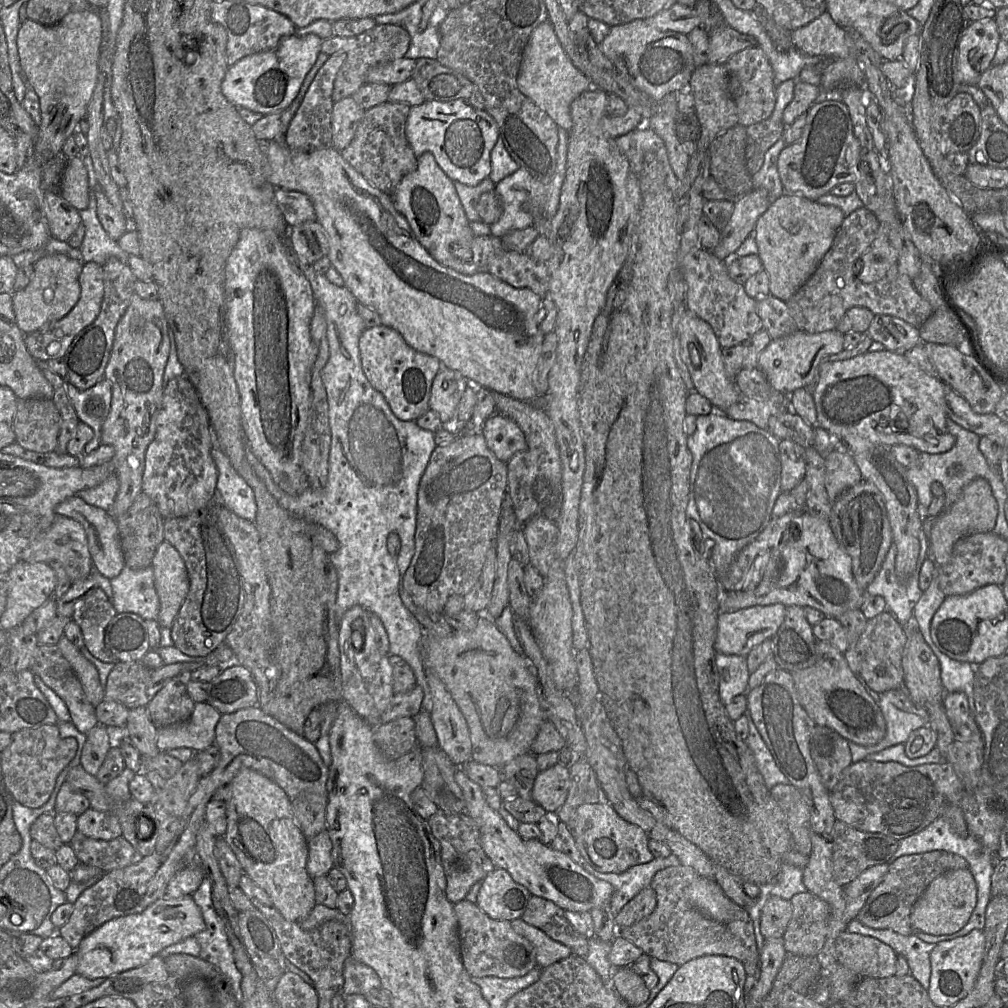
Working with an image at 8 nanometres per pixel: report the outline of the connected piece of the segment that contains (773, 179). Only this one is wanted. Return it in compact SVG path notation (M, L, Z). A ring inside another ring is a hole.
M781 137L767 150L761 169L752 176L754 188L764 189L767 192L769 204L786 193L778 172L778 157L786 145L784 138Z

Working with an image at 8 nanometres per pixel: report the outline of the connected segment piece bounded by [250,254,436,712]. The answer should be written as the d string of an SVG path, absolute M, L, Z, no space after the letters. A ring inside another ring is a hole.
M291 254L291 259L297 263L307 280L309 281L314 297L317 301L317 305L321 307L323 312L324 318L327 324L327 340L329 345L329 359L326 365L323 367L321 371L321 379L324 384L327 393L327 401L328 401L328 414L329 414L329 426L331 431L331 445L330 445L330 452L329 452L329 460L328 460L328 481L326 486L323 489L313 490L308 487L302 494L298 496L292 496L284 491L282 491L272 480L269 471L263 466L263 464L252 454L250 456L250 464L253 467L257 476L261 479L261 481L265 484L268 491L274 496L277 500L279 505L287 510L292 516L310 522L315 523L320 526L323 526L327 530L331 531L337 538L339 542L339 549L330 555L330 561L335 567L338 575L338 591L337 591L337 600L336 600L336 618L340 621L344 613L355 605L359 605L363 607L365 610L376 614L380 620L382 621L385 630L388 635L389 639L389 654L390 655L397 655L402 657L408 665L411 667L415 674L416 683L423 689L424 697L422 700L422 709L430 712L432 707L432 696L429 688L429 684L424 672L424 662L423 662L423 655L421 651L421 641L424 637L424 630L420 623L417 621L415 616L405 607L403 601L400 597L399 590L401 585L401 580L403 574L407 571L413 555L415 553L415 530L416 530L416 519L417 519L417 493L419 488L420 480L423 476L423 473L428 465L429 459L431 457L432 452L436 448L436 444L434 441L434 433L425 430L419 427L415 421L402 421L398 419L394 413L392 412L389 404L387 403L385 397L382 393L377 391L373 386L370 384L368 379L366 378L362 365L361 365L361 358L360 358L360 351L359 351L359 339L361 334L366 329L366 326L359 316L357 312L358 302L353 294L350 292L349 289L344 287L344 281L338 271L330 265L325 275L321 275L316 273L309 265L304 265L300 263L296 257ZM391 533L396 533L399 535L401 540L401 549L397 556L397 558L391 556L387 550L387 539Z

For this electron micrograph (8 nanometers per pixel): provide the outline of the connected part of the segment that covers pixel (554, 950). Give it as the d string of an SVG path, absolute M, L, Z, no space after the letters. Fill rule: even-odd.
M517 918L510 922L511 927L516 933L532 943L539 967L547 967L573 954L568 946L552 939L539 928L526 923L522 918Z

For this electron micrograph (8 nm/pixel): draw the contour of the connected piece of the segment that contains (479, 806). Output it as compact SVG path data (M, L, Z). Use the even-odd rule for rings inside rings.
M462 767L457 768L454 778L463 792L466 814L477 825L482 848L496 868L505 869L514 881L525 886L532 895L551 900L565 911L591 912L596 907L610 903L613 894L610 883L593 876L567 854L541 840L521 838L517 831L508 826L501 814L488 805L482 787L471 780Z

